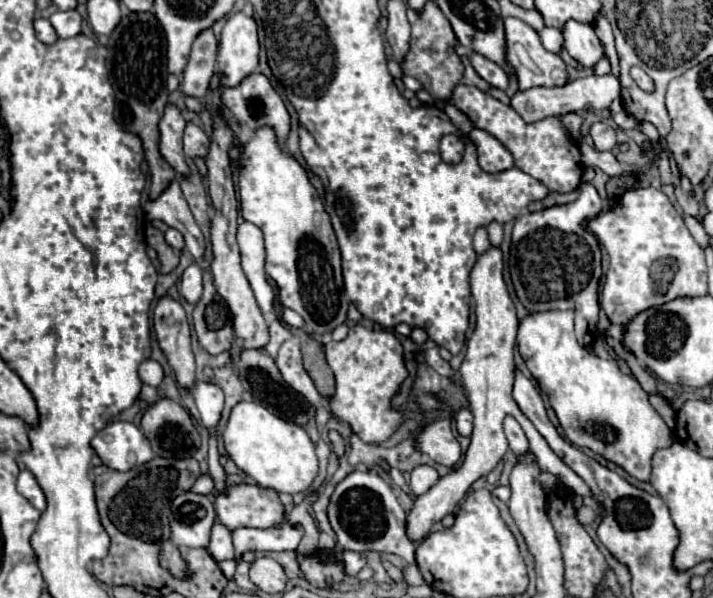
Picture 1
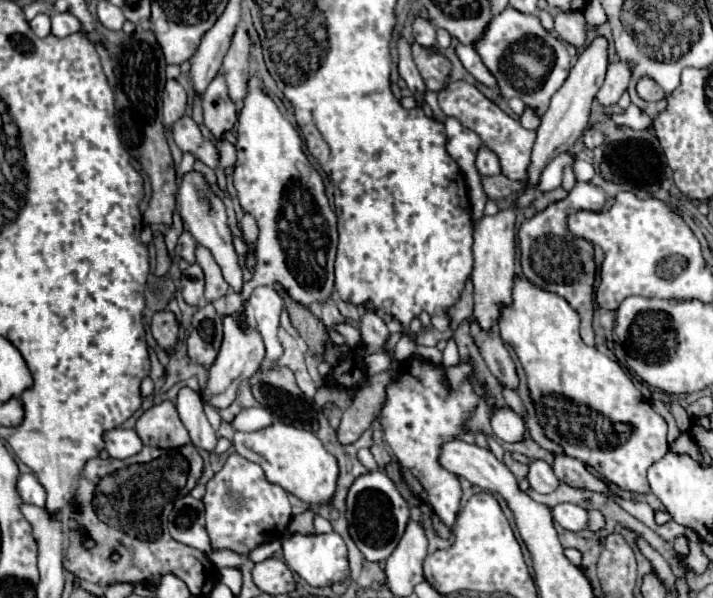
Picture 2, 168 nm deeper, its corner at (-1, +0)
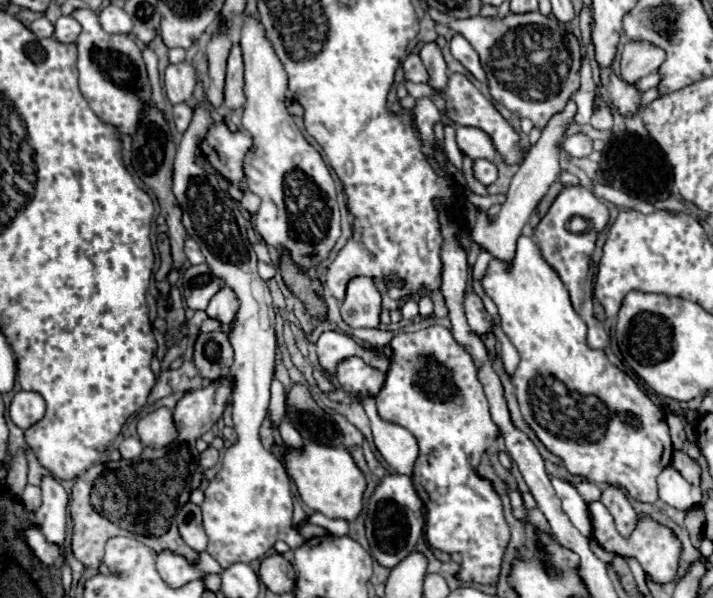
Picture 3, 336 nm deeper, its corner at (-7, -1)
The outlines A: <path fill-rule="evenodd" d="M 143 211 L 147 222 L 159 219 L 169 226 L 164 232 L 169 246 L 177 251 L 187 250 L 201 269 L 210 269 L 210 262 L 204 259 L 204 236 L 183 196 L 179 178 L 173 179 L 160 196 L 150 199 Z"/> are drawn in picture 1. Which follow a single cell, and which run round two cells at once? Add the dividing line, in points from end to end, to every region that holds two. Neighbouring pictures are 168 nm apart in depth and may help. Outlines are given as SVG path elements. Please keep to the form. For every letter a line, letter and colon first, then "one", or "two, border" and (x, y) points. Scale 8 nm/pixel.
A: two, border (169, 227), (174, 227), (182, 235), (184, 248)

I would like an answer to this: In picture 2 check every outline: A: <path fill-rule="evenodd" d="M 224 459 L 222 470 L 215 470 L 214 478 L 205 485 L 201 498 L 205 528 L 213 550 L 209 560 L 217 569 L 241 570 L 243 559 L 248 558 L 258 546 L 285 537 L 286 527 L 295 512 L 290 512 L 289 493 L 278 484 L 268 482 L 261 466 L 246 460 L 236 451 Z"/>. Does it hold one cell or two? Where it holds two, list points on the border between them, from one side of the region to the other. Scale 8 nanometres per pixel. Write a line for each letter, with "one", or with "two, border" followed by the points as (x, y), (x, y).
A: two, border (213, 551), (222, 549), (235, 552), (243, 558)

